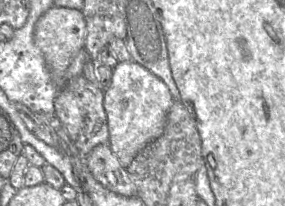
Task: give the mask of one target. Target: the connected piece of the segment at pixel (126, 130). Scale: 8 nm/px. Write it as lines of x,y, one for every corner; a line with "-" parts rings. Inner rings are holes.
134,61
119,62
113,68
110,86
104,91
109,147
123,167
128,167
138,152
159,138
165,129
173,97
156,75

